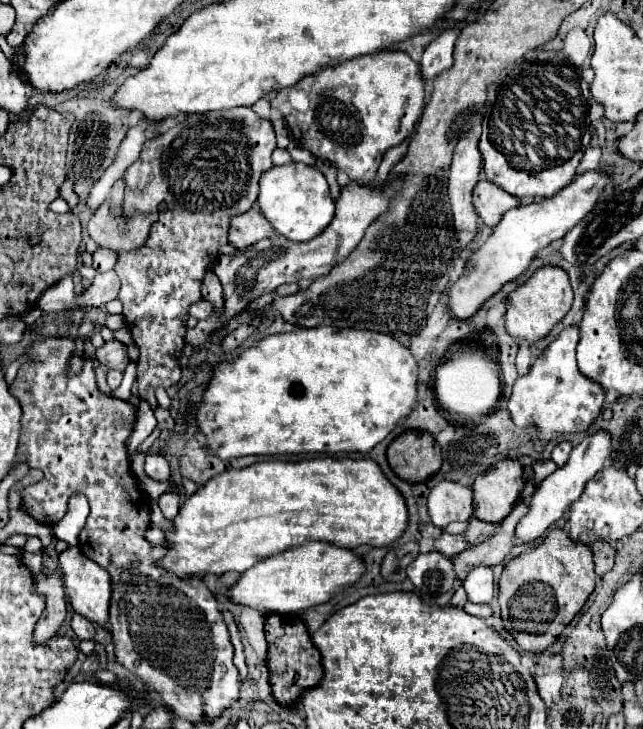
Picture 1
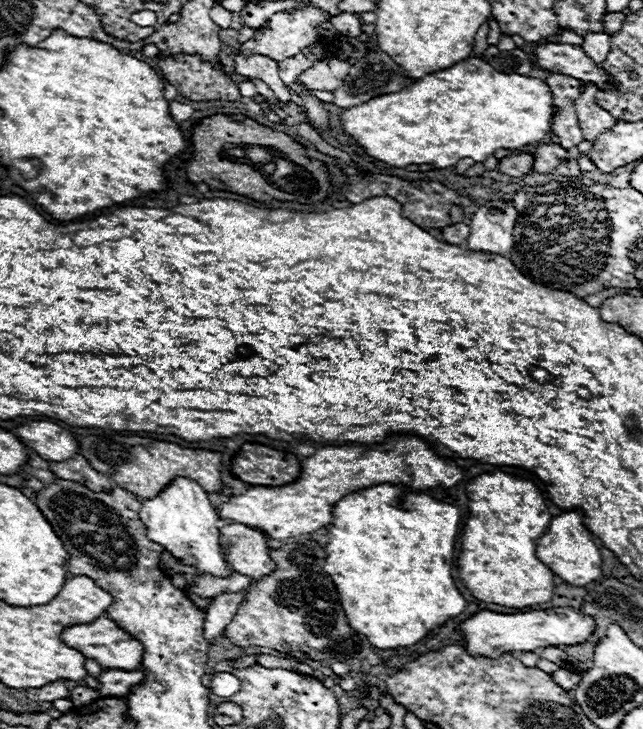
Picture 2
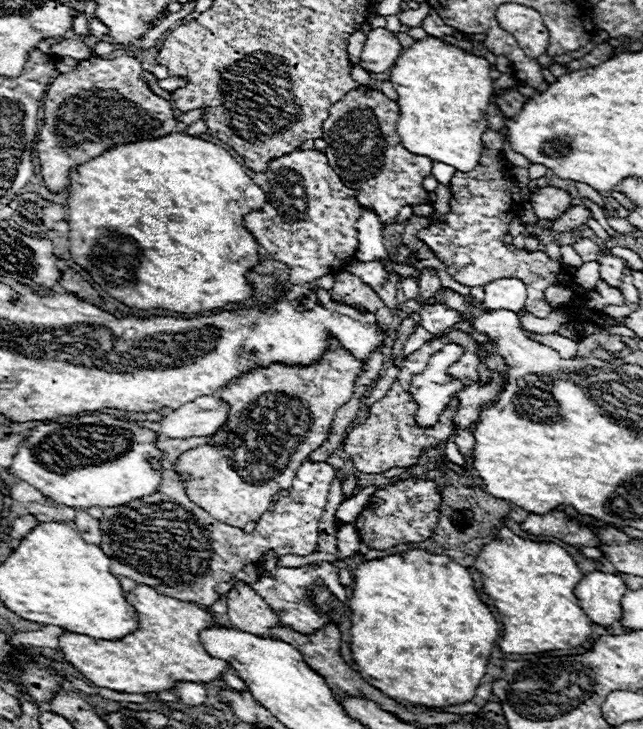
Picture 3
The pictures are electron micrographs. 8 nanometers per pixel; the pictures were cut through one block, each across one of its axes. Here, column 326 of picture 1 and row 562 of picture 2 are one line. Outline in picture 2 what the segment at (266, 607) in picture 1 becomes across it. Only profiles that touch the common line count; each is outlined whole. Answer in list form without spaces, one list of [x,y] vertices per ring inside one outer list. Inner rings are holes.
[[[564,510],[558,516],[554,516],[548,524],[548,530],[538,538],[536,542],[536,556],[548,564],[548,568],[560,576],[562,580],[566,580],[568,584],[574,586],[586,586],[588,582],[596,580],[602,570],[602,558],[600,558],[600,550],[598,546],[592,542],[588,528],[584,526],[584,512],[580,510]]]

